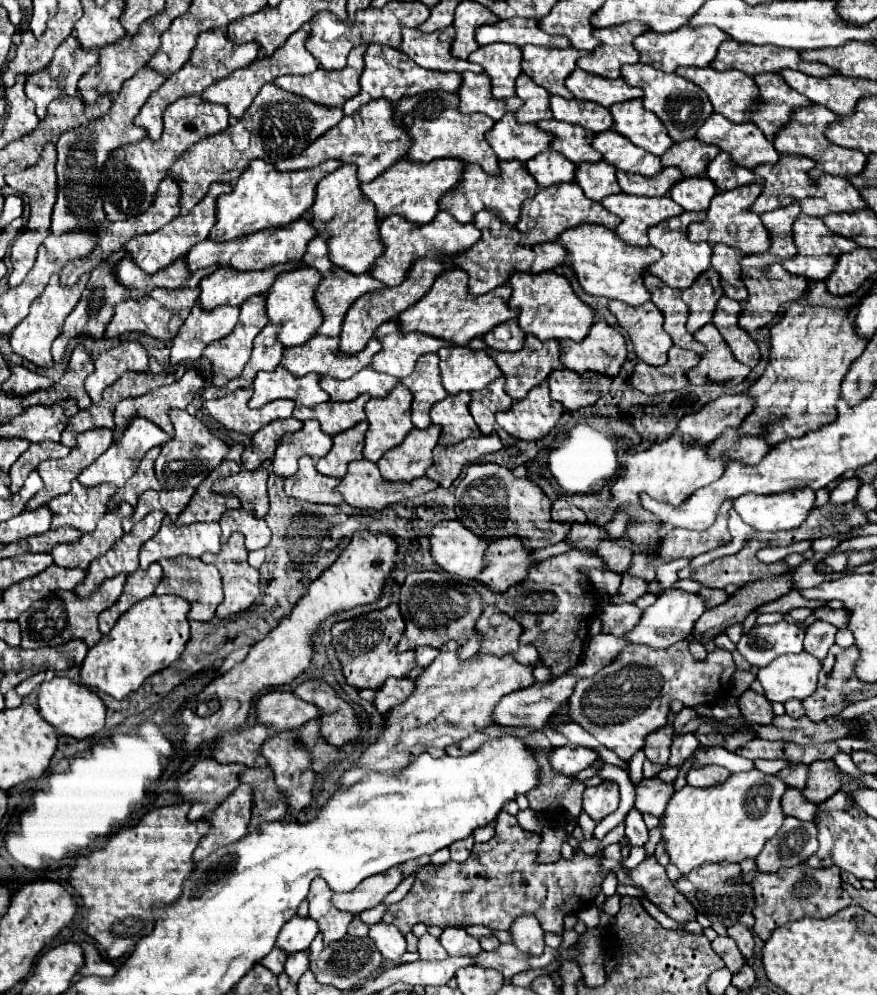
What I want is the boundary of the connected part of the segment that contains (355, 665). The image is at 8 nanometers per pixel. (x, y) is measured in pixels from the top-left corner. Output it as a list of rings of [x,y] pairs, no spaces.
[[[391,604],[383,610],[371,610],[357,620],[343,620],[331,626],[331,644],[335,648],[337,660],[341,662],[343,676],[353,688],[379,688],[389,676],[403,678],[415,666],[413,652],[399,654],[395,644],[403,636],[405,622],[401,618],[399,606]]]

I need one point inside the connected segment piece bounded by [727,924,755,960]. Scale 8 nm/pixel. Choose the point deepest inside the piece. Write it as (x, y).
(742, 935)

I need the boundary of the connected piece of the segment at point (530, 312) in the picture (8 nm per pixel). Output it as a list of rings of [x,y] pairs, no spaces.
[[[515,272],[509,278],[513,286],[511,306],[519,308],[519,326],[525,334],[533,334],[539,340],[565,340],[571,338],[581,342],[587,336],[587,330],[595,324],[595,310],[585,304],[571,288],[569,280],[557,272],[543,272],[543,274],[525,274]]]

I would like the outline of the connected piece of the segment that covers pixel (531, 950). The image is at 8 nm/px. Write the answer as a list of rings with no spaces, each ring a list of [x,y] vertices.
[[[531,914],[519,916],[513,924],[511,924],[511,942],[525,954],[531,956],[539,956],[543,954],[543,930],[537,922],[537,918],[531,918]]]

